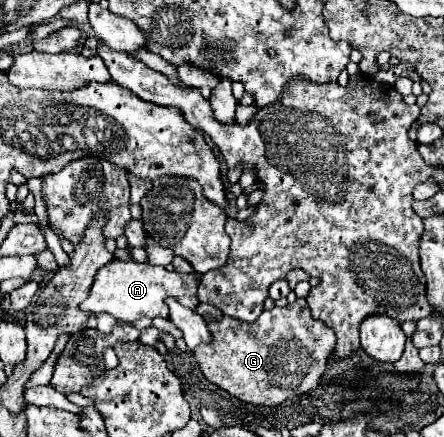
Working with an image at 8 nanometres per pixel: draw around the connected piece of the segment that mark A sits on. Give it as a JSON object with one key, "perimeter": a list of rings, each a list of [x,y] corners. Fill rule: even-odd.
{"perimeter":[[[113,260],[107,266],[99,268],[93,280],[93,286],[89,290],[89,296],[79,304],[83,312],[93,312],[93,314],[111,314],[117,320],[125,322],[135,322],[139,318],[155,318],[163,316],[167,318],[169,310],[165,306],[165,298],[173,294],[183,306],[195,308],[199,304],[197,300],[197,280],[199,274],[177,274],[169,272],[161,266],[149,266],[149,264],[137,264],[137,262],[123,262],[123,260]]]}

